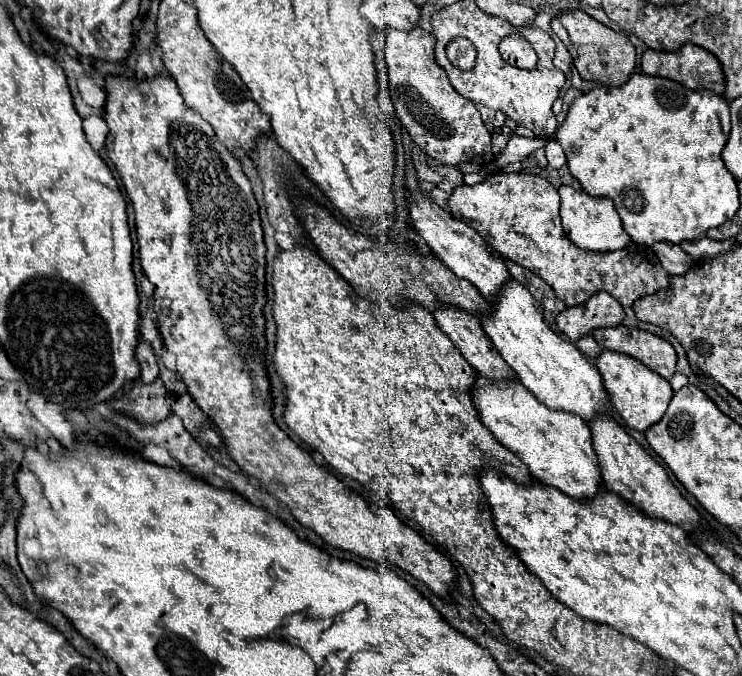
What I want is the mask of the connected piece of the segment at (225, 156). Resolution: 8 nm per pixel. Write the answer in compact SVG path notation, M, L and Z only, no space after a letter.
M109 77L105 121L109 125L105 143L107 155L115 163L133 203L141 265L149 281L155 285L155 311L159 315L161 337L168 351L177 357L177 373L187 385L191 397L221 429L221 437L231 459L247 475L259 479L267 487L269 495L285 503L301 525L313 529L329 545L379 563L391 561L415 579L423 581L429 589L433 589L433 593L449 601L451 583L457 577L451 561L421 533L401 523L391 509L379 513L333 473L317 465L313 457L285 431L281 431L273 419L271 381L265 363L267 339L263 317L263 307L267 303L267 249L259 221L259 205L253 197L249 179L241 171L241 163L227 151L225 145L221 145L221 141L215 139L213 127L183 103L175 81L167 77L155 77L141 83Z

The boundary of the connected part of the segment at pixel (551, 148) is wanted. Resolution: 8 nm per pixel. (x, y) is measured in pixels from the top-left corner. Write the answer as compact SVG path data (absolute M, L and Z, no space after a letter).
M549 141L549 143L547 143L545 153L547 153L547 161L549 161L549 165L551 165L551 167L555 167L555 169L559 169L559 167L563 167L563 165L567 163L565 153L563 153L563 149L561 149L561 145L559 145L559 143L555 143L555 141Z

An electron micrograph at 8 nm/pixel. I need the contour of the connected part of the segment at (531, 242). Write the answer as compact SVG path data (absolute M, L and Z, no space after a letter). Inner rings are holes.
M499 171L491 177L487 177L483 183L455 187L447 203L449 203L451 215L455 219L465 221L477 233L481 233L481 237L485 241L489 241L489 245L493 245L503 257L507 257L507 259L519 263L521 267L533 271L535 275L539 275L555 291L555 295L561 301L565 301L569 307L585 303L597 291L609 291L623 307L631 307L637 299L641 299L645 295L653 295L653 293L657 293L661 289L667 289L671 285L671 281L669 281L671 275L661 267L657 255L653 253L653 249L649 245L631 243L631 249L625 247L621 251L609 251L609 253L601 253L601 251L593 253L593 251L577 249L569 241L569 237L565 235L565 231L561 227L559 193L541 175Z

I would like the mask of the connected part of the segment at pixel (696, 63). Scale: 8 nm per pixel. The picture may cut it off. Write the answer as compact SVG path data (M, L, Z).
M693 43L683 45L677 51L653 51L647 49L641 57L641 69L647 75L657 75L657 77L667 77L673 81L679 81L681 85L689 87L689 89L709 89L717 95L721 95L725 91L725 75L721 71L721 63L707 53L707 49L701 49Z

